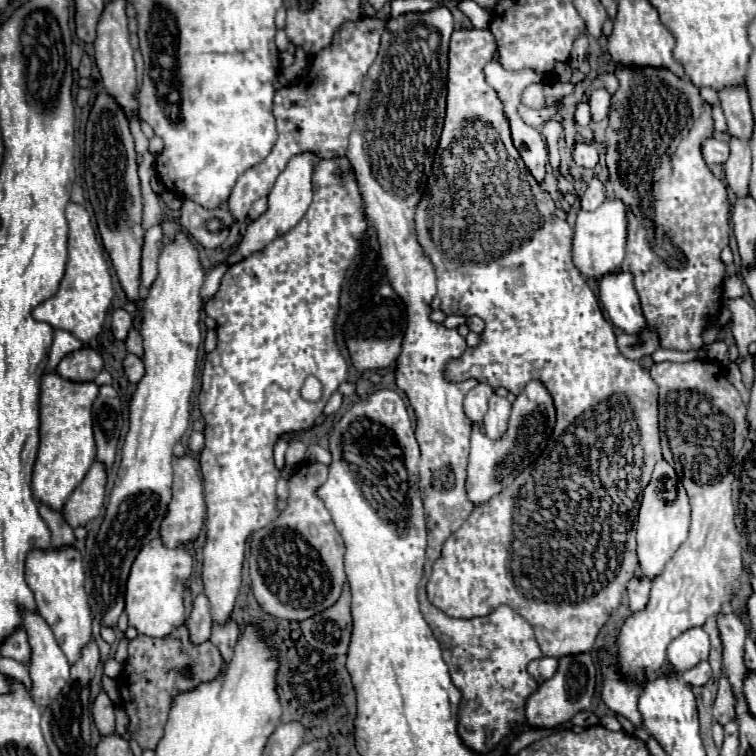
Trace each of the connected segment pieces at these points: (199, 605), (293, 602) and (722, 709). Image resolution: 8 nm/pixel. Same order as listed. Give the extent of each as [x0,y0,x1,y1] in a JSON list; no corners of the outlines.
[[186,595,212,643],[248,463,346,623],[714,673,734,725]]

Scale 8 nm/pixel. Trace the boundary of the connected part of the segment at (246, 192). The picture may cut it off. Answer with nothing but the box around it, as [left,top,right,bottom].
[228,17,386,219]

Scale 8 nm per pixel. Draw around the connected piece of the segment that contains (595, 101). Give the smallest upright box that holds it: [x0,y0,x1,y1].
[588,89,610,121]

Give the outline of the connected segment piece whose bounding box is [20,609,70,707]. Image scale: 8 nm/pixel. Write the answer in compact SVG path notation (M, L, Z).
M22 609L20 611L22 615L22 627L24 631L28 633L28 643L30 643L30 651L32 651L32 657L30 657L30 677L32 677L32 697L38 705L46 707L50 705L50 701L54 701L54 697L60 693L60 689L66 685L70 673L70 665L68 665L68 659L66 655L62 653L62 649L58 647L54 635L52 635L52 629L48 627L48 623L36 613L36 611L28 611L28 609Z

